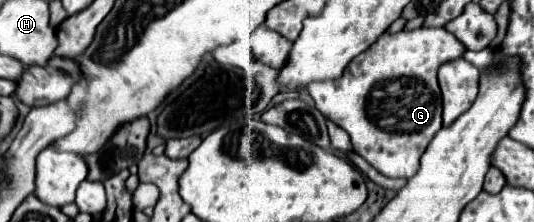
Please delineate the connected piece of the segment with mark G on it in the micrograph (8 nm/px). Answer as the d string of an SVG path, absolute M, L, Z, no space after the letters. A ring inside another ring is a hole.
M423 26L419 30L401 30L397 34L385 32L375 46L367 48L363 56L357 56L347 64L347 72L343 72L339 80L317 80L315 84L309 84L307 90L319 112L349 134L353 150L373 168L389 178L411 178L419 168L419 158L427 144L443 126L437 68L447 60L459 58L463 50L463 44L445 28Z

